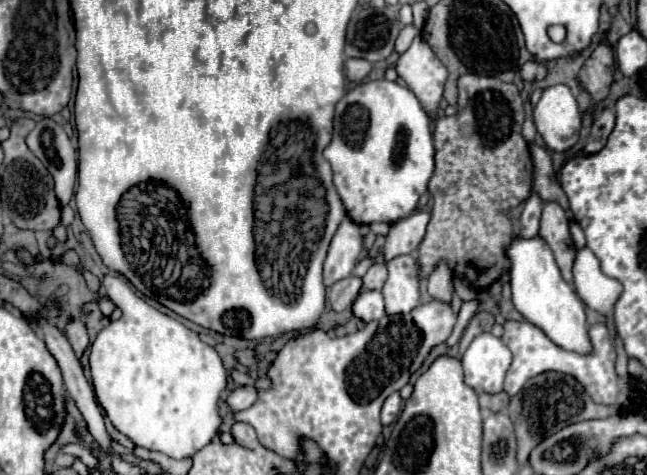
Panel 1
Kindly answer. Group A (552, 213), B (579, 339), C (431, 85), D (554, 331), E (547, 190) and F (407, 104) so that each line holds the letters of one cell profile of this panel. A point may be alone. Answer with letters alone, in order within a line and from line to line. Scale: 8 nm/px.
A
B D
C
E
F

